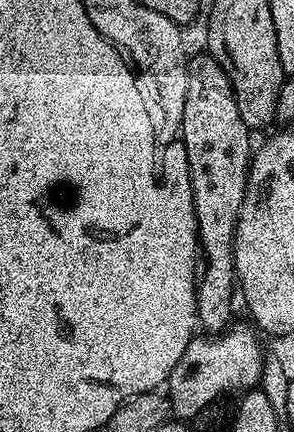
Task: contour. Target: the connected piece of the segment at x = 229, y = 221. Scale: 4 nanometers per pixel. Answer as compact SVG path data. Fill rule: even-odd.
M202 53L188 60L187 97L179 143L187 151L190 185L197 218L197 241L203 266L197 280L197 321L205 333L220 333L234 322L233 242L249 176L251 128L239 117L239 105L227 73L212 55Z

